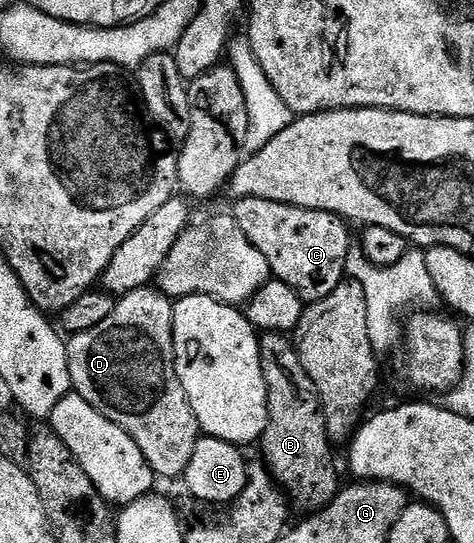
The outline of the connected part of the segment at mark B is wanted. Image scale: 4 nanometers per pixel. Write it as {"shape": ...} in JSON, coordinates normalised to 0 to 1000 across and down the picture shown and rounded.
{"shape":[[[549,613],[549,667],[553,669],[553,691],[561,698],[561,720],[565,722],[565,777],[557,788],[557,801],[544,814],[544,825],[557,832],[553,842],[555,855],[565,858],[565,867],[582,891],[599,902],[610,924],[618,932],[624,930],[633,937],[643,937],[639,943],[650,948],[665,947],[669,941],[684,937],[692,928],[709,917],[709,910],[722,899],[717,878],[709,873],[709,856],[700,851],[700,827],[696,807],[692,803],[692,781],[684,770],[684,751],[675,748],[675,729],[671,727],[671,713],[662,713],[662,698],[654,698],[654,691],[646,691],[646,676],[637,676],[637,661],[629,661],[629,646],[624,645],[622,626],[603,613]]]}

